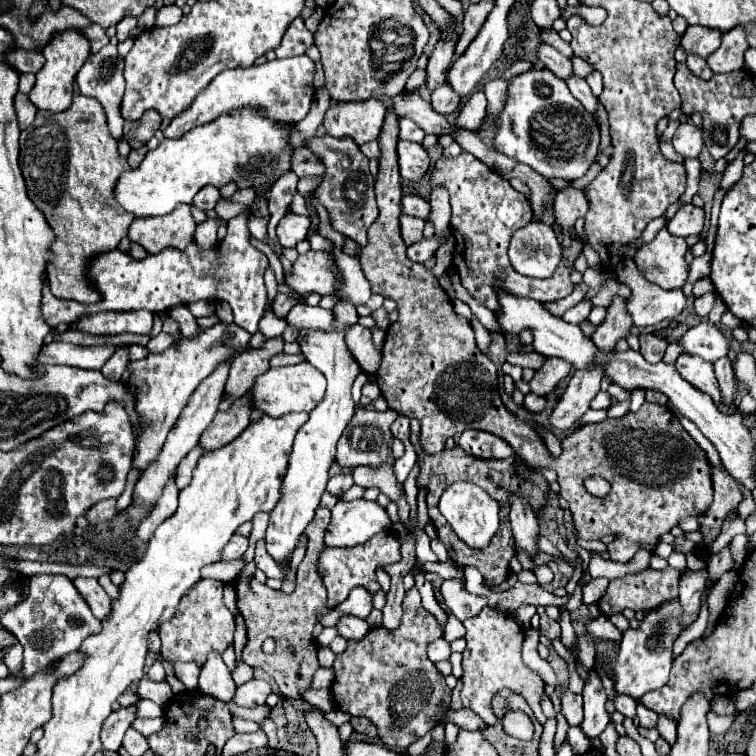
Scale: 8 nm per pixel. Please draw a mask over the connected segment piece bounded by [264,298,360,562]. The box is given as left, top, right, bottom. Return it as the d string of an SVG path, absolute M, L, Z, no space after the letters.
M344 298L334 306L334 312L336 312L334 330L330 330L330 332L300 330L300 336L298 336L302 354L306 356L306 360L312 366L316 366L326 376L328 388L326 388L324 398L320 400L320 404L310 412L310 420L296 434L294 448L292 448L292 454L290 454L288 472L286 472L286 478L284 478L282 488L280 488L280 500L278 500L276 508L270 512L270 526L266 530L264 540L266 540L268 554L276 562L282 562L294 550L300 534L304 532L304 528L312 520L312 514L318 508L320 496L326 490L328 470L336 460L338 438L346 430L346 426L352 420L352 414L356 410L356 404L350 396L350 388L352 388L354 378L360 374L360 366L354 360L354 356L350 354L350 350L346 348L342 334L344 334L344 328L348 324L358 322L358 312L352 306L352 302L344 300Z

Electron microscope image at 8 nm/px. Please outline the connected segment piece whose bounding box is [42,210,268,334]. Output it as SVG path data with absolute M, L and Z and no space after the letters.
M246 210L228 220L228 236L210 250L202 250L196 240L192 240L186 250L164 248L162 252L150 254L144 260L134 260L128 252L122 252L118 248L92 256L86 266L86 276L90 284L102 294L100 302L96 304L80 304L74 300L56 298L50 292L48 278L44 278L42 316L48 326L58 326L60 322L76 322L76 318L84 314L132 310L148 310L152 314L158 314L168 312L174 306L186 306L198 300L226 300L234 312L234 322L254 334L258 330L258 320L262 318L268 304L264 286L268 258L250 244L248 218L250 212Z

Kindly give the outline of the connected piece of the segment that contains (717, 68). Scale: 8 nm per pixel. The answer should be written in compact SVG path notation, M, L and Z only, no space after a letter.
M736 28L728 34L722 34L722 44L716 52L710 54L708 66L714 74L742 70L744 68L744 52L748 50L748 42L744 30Z

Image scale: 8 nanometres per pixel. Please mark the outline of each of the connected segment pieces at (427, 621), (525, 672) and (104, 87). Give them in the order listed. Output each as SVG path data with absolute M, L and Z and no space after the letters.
M418 598L402 602L402 608L404 616L398 630L388 634L386 628L370 628L362 640L348 640L348 648L334 660L336 680L332 684L332 694L340 710L350 712L352 716L370 718L378 726L378 736L384 744L406 750L410 744L420 740L428 730L432 730L440 722L442 710L450 706L452 690L446 686L444 676L436 670L434 662L430 662L426 656L428 644L436 638L442 638L442 628L438 626L436 618L422 608Z
M482 608L476 616L464 620L466 626L466 650L464 650L464 676L462 676L462 704L470 710L474 710L484 722L488 720L490 700L492 696L502 690L510 688L526 698L530 704L534 716L538 722L546 722L546 716L542 712L542 696L544 696L544 682L538 674L528 670L522 662L522 644L524 644L524 630L518 626L512 614L498 612L494 608Z
M108 44L104 46L100 52L90 54L90 58L86 60L86 64L80 68L78 76L76 76L78 88L84 96L92 96L96 98L108 116L108 128L112 136L118 141L123 138L124 118L120 112L120 104L122 104L122 96L124 96L124 88L126 88L126 80L124 80L124 58L118 54L118 46L116 44Z

